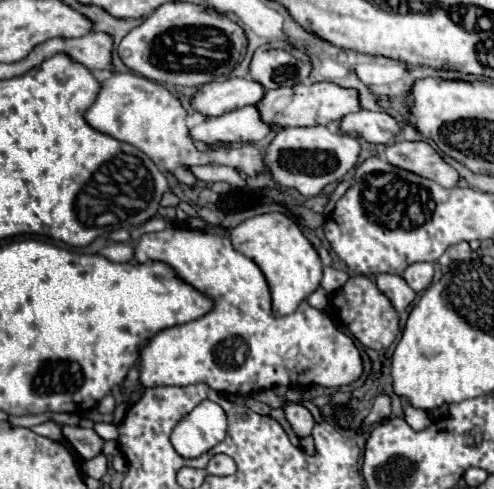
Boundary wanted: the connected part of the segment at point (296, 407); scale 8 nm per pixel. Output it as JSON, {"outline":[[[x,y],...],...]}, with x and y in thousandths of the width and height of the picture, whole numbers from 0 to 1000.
{"outline":[[[583,826],[575,834],[575,847],[579,847],[579,859],[583,859],[583,867],[591,871],[591,879],[595,879],[595,888],[603,896],[628,892],[632,871],[636,871],[636,855],[632,855],[632,847],[615,830],[607,830],[607,826]]]}

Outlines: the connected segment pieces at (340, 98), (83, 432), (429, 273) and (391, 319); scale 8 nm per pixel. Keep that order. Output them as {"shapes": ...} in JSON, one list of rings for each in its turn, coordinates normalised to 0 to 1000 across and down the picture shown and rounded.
{"shapes":[[[[640,168],[640,172],[599,172],[595,192],[583,204],[583,180],[543,184],[530,209],[522,213],[522,225],[530,233],[530,245],[551,254],[555,262],[583,262],[583,258],[664,258],[672,249],[692,245],[700,233],[729,225],[729,196],[717,180],[692,180],[672,168]]],[[[126,871],[126,883],[138,896],[138,904],[146,904],[154,924],[174,941],[198,933],[206,924],[206,916],[211,916],[211,896],[202,896],[190,875]]],[[[842,536],[842,540],[826,544],[814,564],[818,564],[818,573],[826,577],[826,585],[838,597],[858,597],[870,585],[870,577],[874,577],[879,540],[870,540],[870,536]]],[[[713,564],[700,577],[700,585],[672,605],[672,618],[684,630],[688,654],[729,703],[757,712],[757,716],[773,716],[798,699],[810,675],[806,638],[798,634],[789,609],[781,609],[745,564]]]]}

